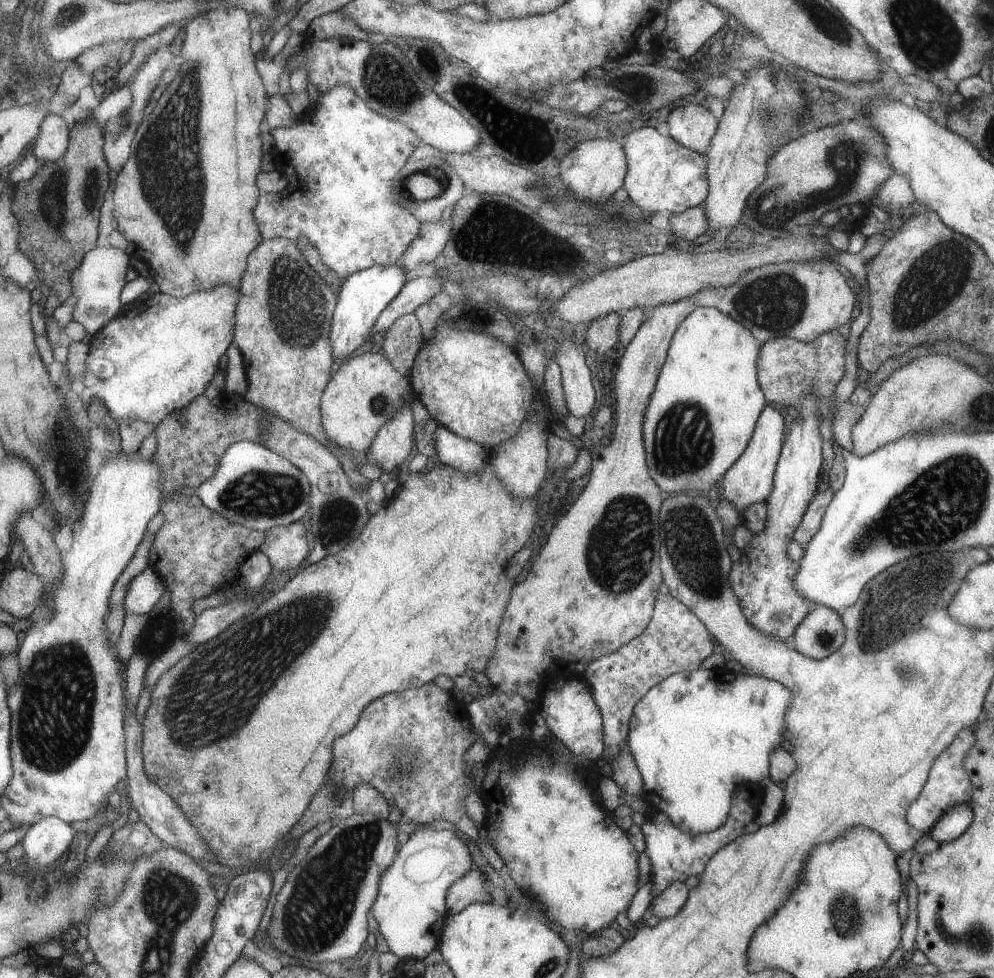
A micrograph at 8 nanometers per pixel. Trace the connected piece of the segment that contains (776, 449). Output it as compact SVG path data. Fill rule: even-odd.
M770 405L763 406L762 414L759 414L755 422L754 432L750 442L747 442L746 450L741 457L723 473L719 482L719 498L729 502L741 519L743 510L749 508L755 502L764 502L770 496L774 486L774 472L777 468L778 458L781 456L781 442L783 442L783 420L777 410Z

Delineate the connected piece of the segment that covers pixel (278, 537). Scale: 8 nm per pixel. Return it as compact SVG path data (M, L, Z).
M299 520L270 528L258 549L267 556L273 570L285 572L299 566L311 554L311 547L308 525Z

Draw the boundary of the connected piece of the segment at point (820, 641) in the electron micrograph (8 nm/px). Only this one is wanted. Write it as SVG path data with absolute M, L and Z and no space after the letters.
M817 605L793 630L794 649L811 660L823 660L843 644L840 612Z

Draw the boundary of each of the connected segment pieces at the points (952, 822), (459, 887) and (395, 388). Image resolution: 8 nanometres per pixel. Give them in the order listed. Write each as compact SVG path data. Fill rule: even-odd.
M968 803L953 806L938 822L935 822L929 835L937 841L937 844L951 842L953 838L959 838L965 832L965 828L972 820L972 814Z
M471 865L467 874L463 874L463 878L459 878L447 890L446 914L458 913L471 903L491 901L491 894L487 890L483 890L485 880L485 874L477 866Z
M356 352L342 361L320 396L325 436L345 451L366 453L378 430L395 418L395 410L401 408L399 402L403 402L403 396L407 392L412 394L408 378L399 374L385 357L377 352Z

